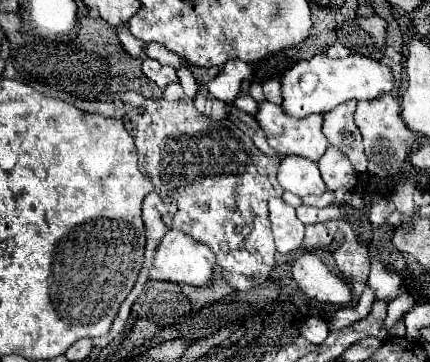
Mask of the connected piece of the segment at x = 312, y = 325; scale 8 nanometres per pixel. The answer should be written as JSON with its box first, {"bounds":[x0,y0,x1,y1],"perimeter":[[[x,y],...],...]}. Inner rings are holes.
{"bounds":[300,317,328,345],"perimeter":[[[312,317],[306,319],[300,333],[304,335],[304,339],[312,345],[322,345],[322,341],[328,337],[328,325],[326,321],[322,321],[320,317]]]}

